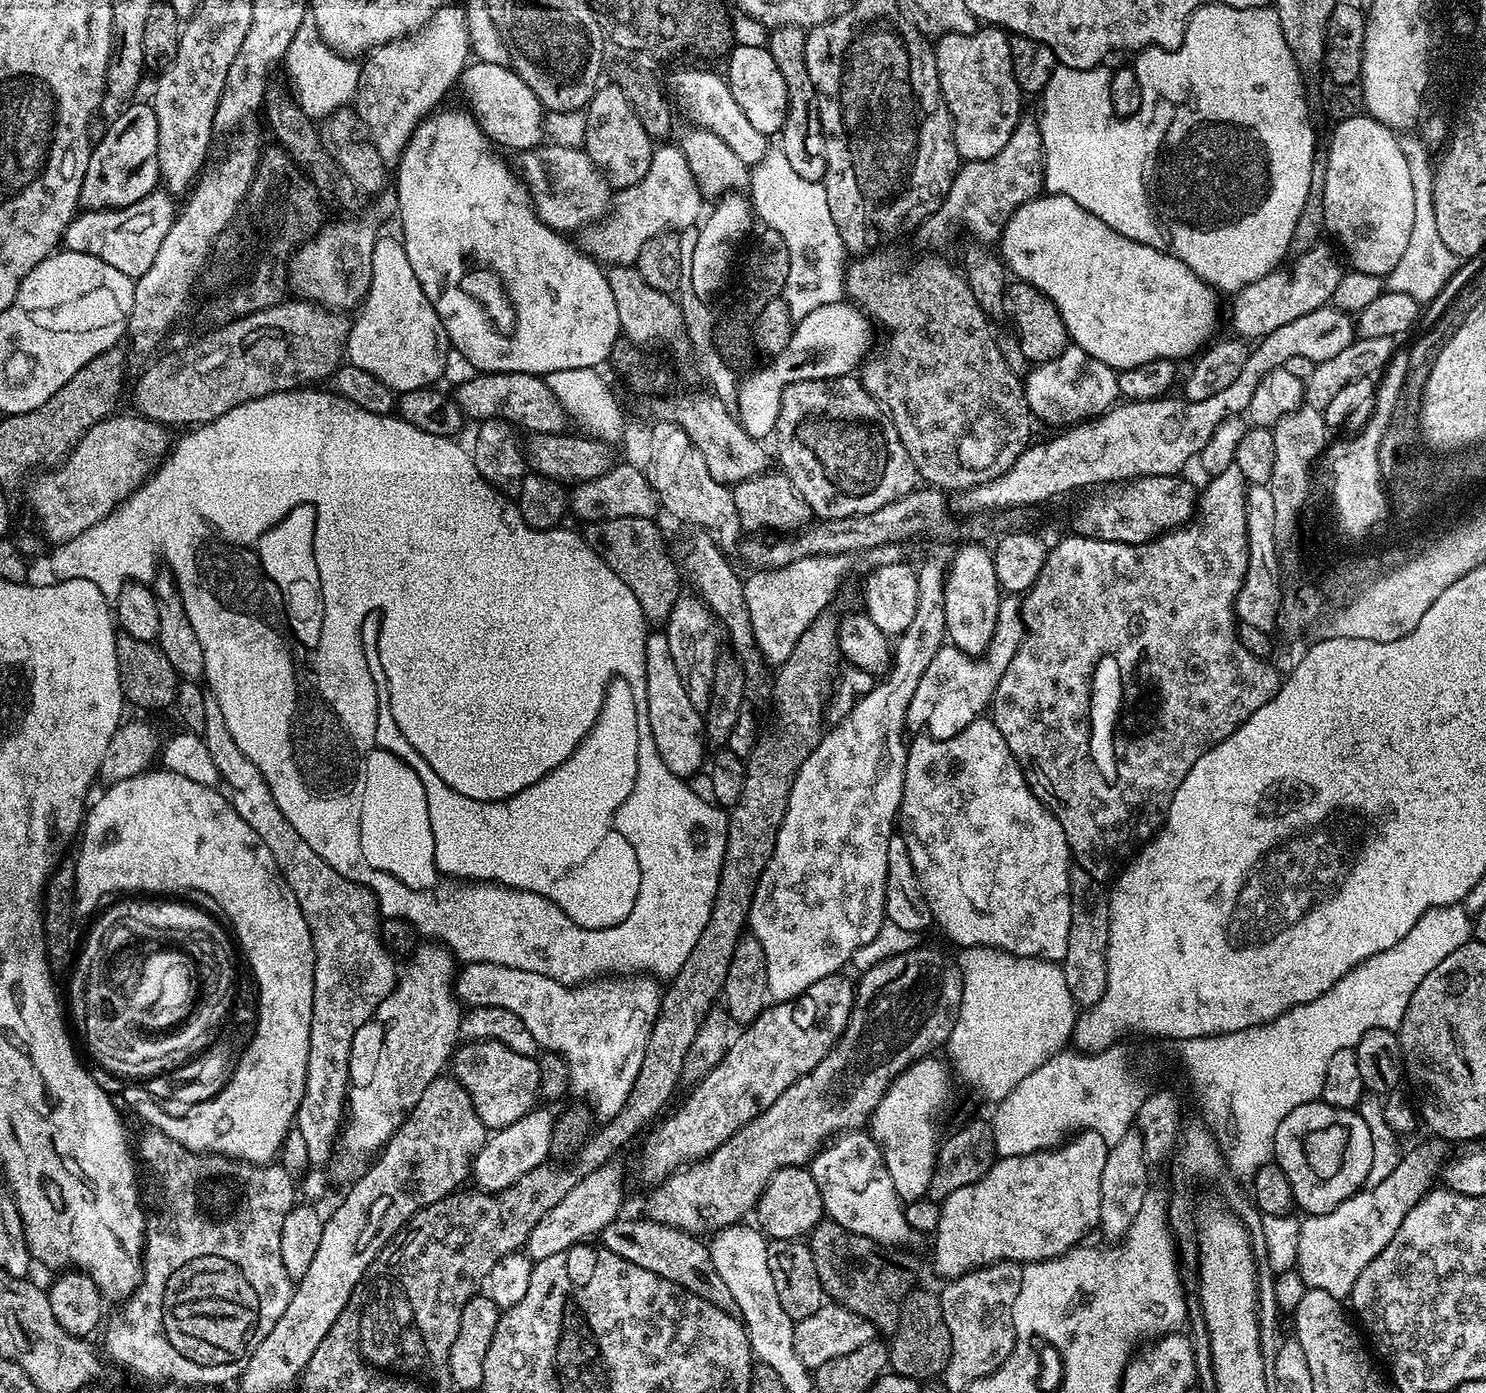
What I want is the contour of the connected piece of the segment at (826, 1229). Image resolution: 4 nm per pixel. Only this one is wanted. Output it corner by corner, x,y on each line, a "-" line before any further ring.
827,1218
811,1230
806,1243
813,1252
825,1297
866,1318
876,1327
877,1333
895,1333
902,1302
917,1283
916,1260
912,1257
915,1255
902,1248
879,1244
862,1234
854,1234

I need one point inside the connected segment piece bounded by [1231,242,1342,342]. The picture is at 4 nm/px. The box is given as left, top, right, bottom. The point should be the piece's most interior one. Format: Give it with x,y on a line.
1279,297

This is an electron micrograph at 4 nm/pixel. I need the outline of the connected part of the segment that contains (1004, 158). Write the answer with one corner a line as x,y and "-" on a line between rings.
1022,118
1014,134
1010,134
1010,142
1006,142
1006,146
1002,146
1002,150
998,150
994,158
970,160
959,165
945,200
931,217
920,224
918,232
921,232
928,240
940,240
951,230
952,224
961,224
973,236
971,237
973,241
984,246
992,246
999,241
1000,234
1004,230
1004,223
1008,221
1009,216
1018,211
1026,202
1036,199
1044,191
1044,147
1040,137
1040,125
1035,119

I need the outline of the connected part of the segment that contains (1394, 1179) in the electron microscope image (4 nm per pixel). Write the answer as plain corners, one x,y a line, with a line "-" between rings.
1428,1138
1412,1153
1410,1151
1398,1162
1398,1166
1382,1184
1355,1192
1346,1202
1334,1206
1326,1214
1317,1216
1305,1215
1300,1220
1300,1237
1298,1238
1298,1254
1294,1268
1299,1272
1307,1289
1326,1290
1326,1294
1337,1298
1351,1297
1354,1282
1358,1282
1358,1274
1374,1262
1378,1254
1398,1234
1398,1226
1402,1218
1428,1192
1433,1191
1435,1182
1442,1172
1445,1163
1445,1141
1439,1138

